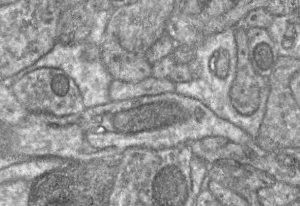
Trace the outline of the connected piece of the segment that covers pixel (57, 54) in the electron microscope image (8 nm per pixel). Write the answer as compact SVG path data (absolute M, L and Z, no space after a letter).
M57 41L48 53L29 66L29 70L33 71L42 67L61 69L65 74L72 78L78 86L85 108L107 104L111 102L109 97L109 87L114 78L107 71L106 66L101 59L89 61L84 57L84 51L85 42L64 44Z

